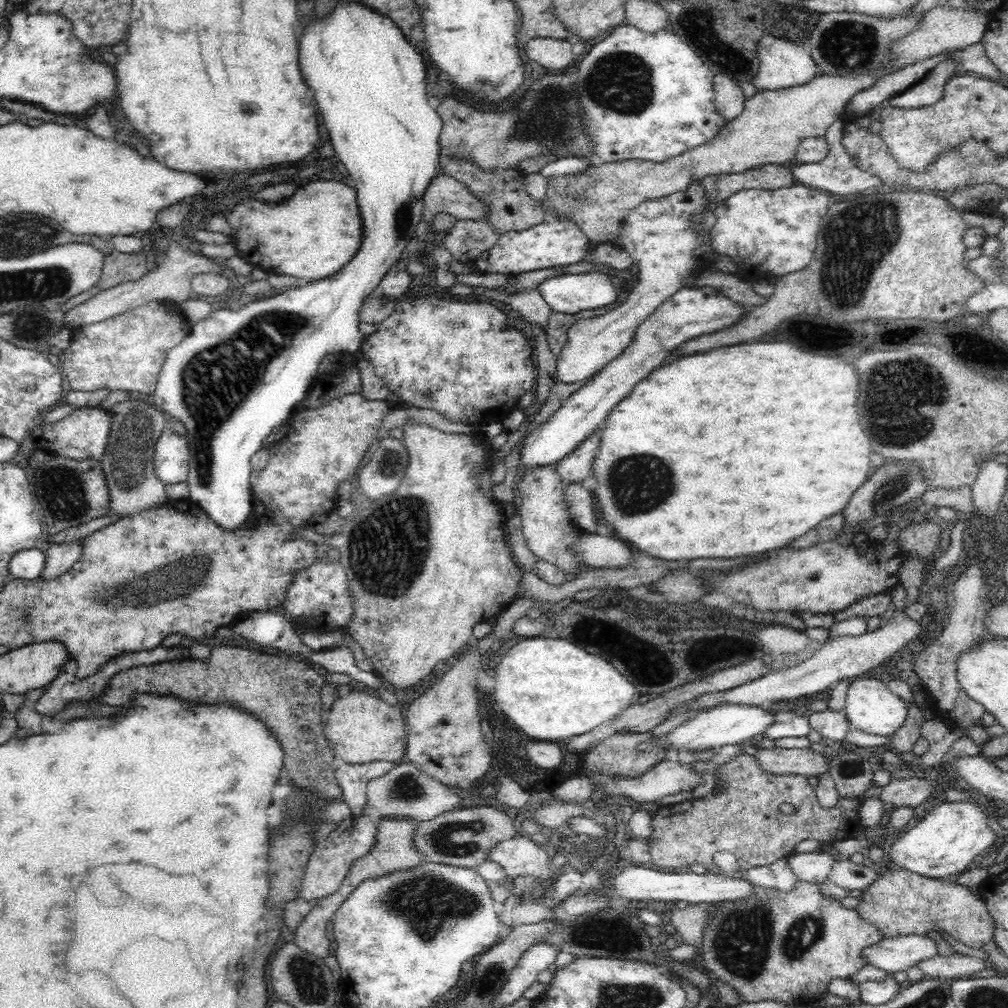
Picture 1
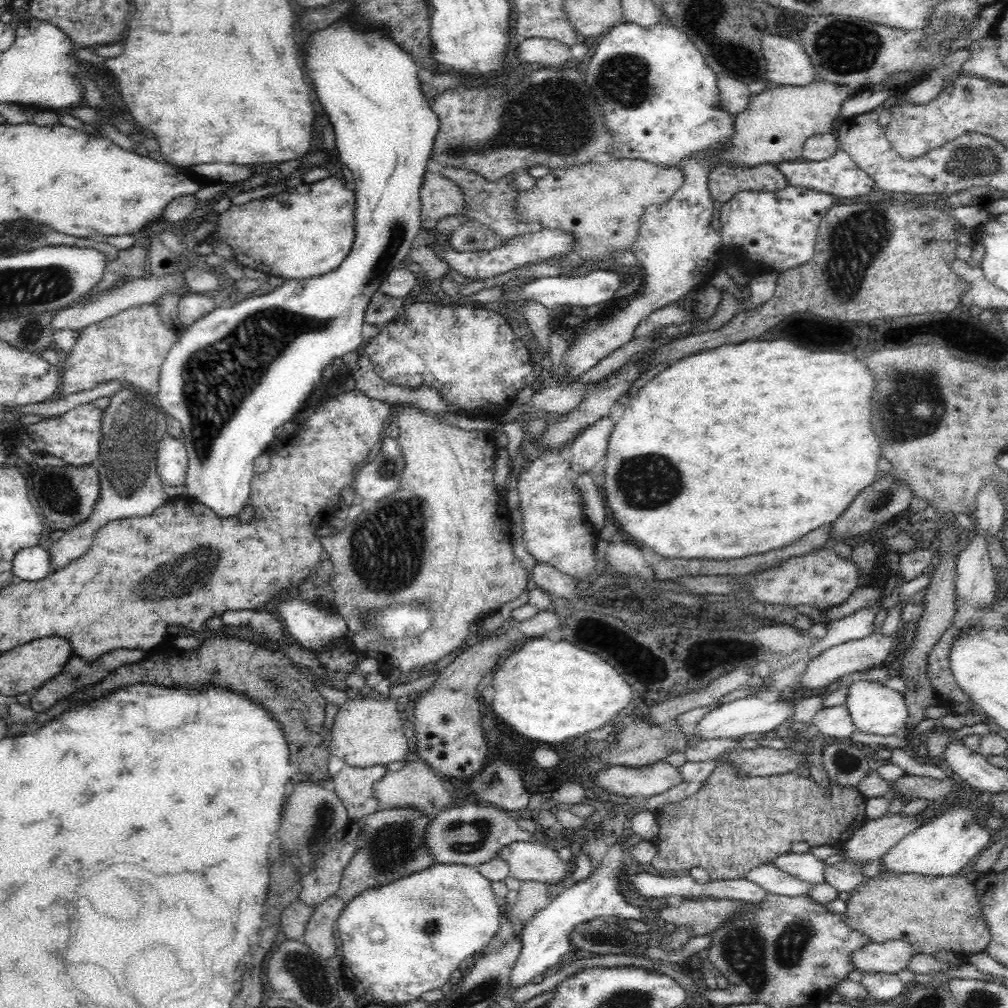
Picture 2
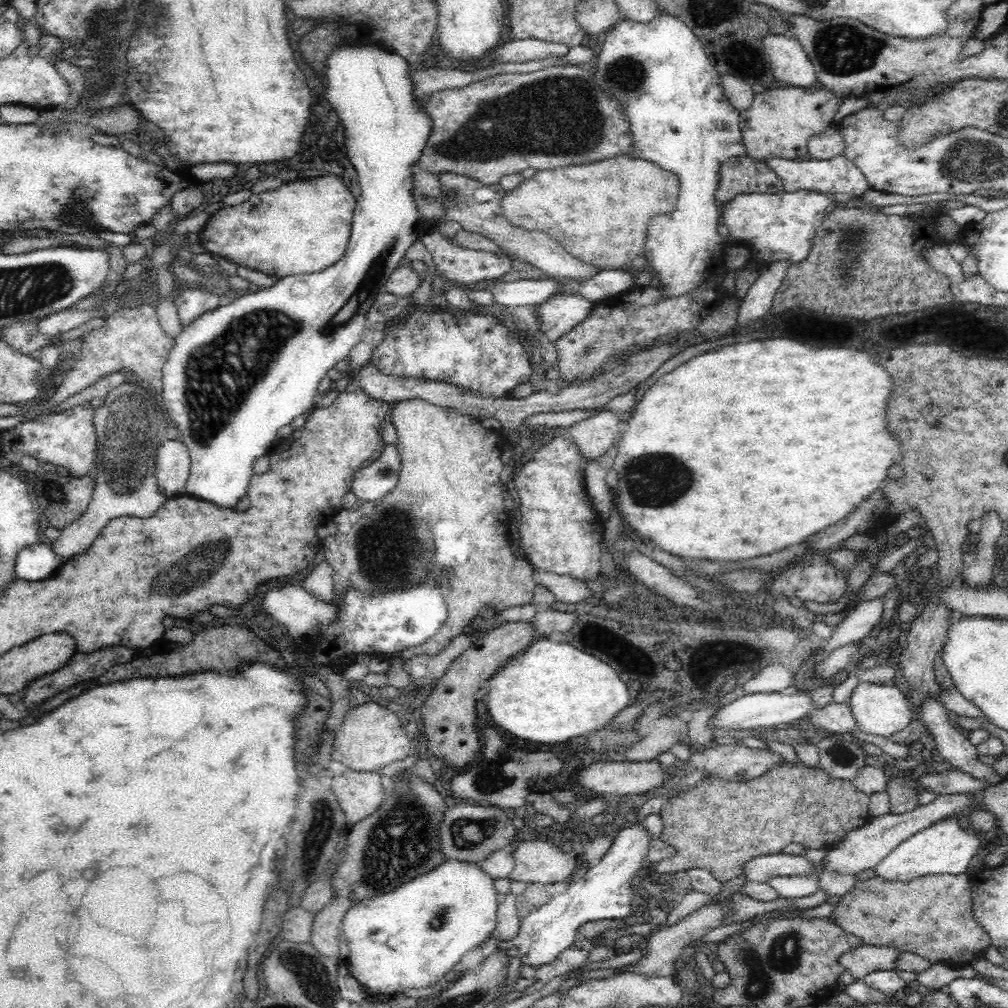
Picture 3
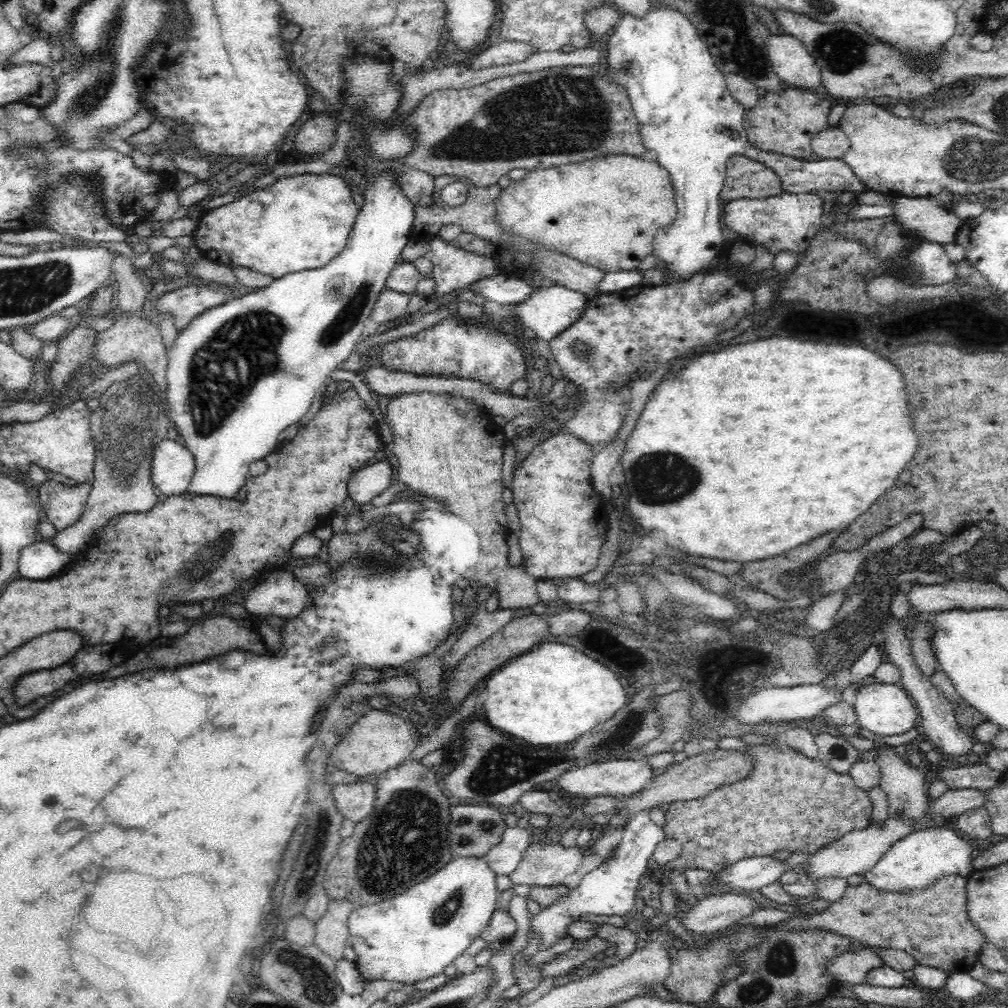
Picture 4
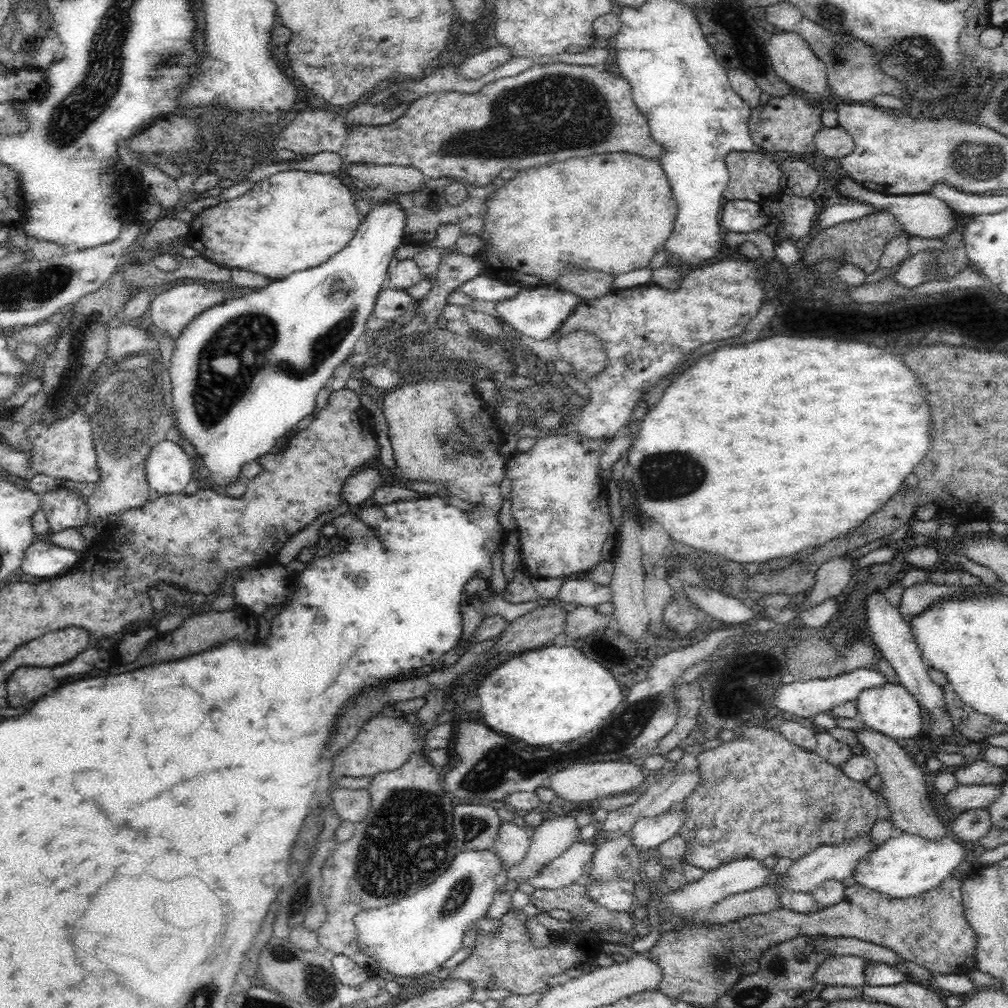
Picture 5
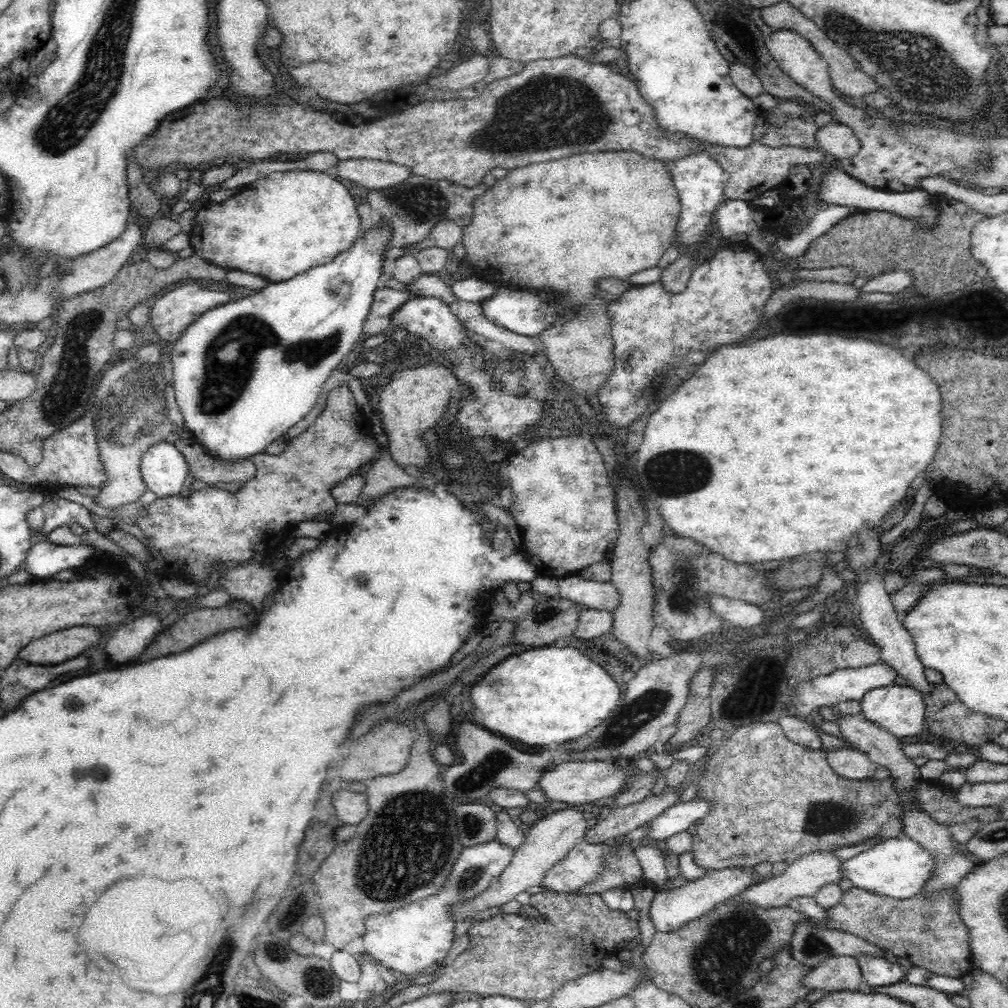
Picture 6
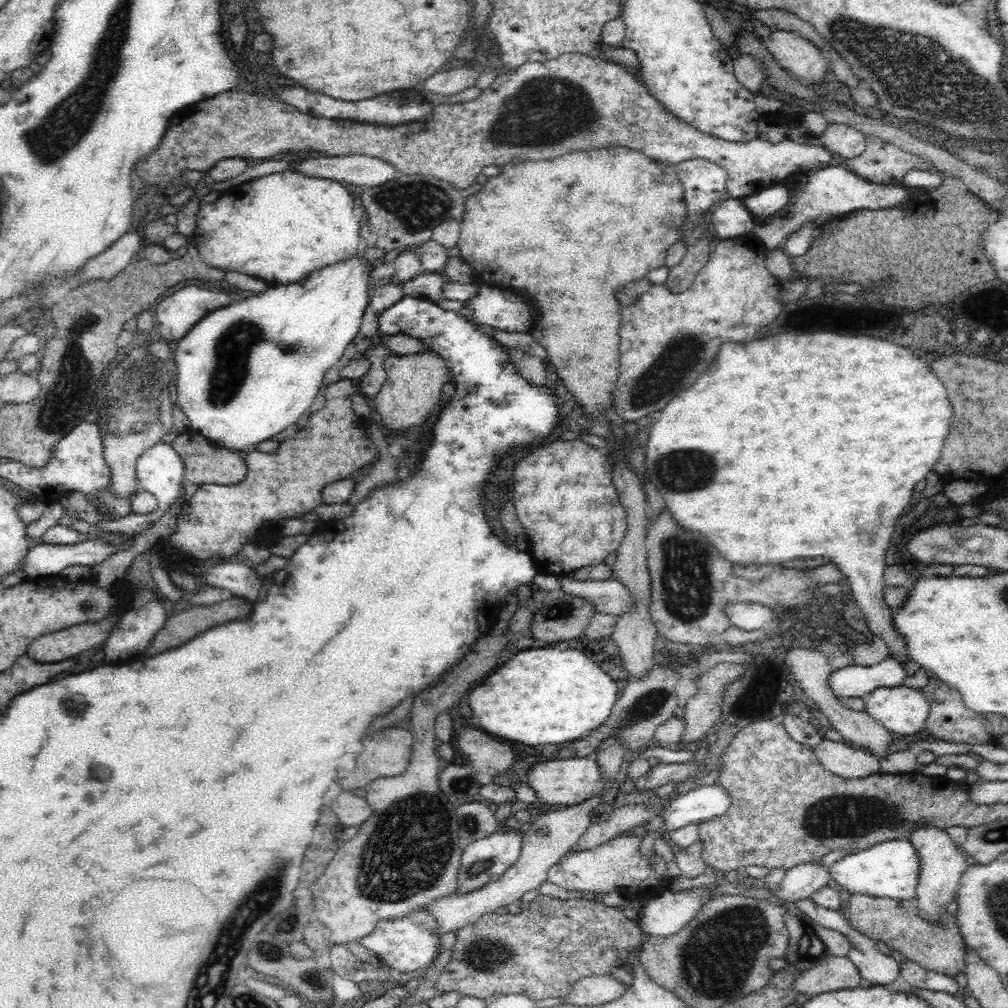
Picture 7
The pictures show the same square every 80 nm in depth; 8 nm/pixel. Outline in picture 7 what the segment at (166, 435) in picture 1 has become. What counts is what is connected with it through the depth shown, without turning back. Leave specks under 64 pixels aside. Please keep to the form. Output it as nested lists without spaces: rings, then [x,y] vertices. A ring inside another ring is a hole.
[[[157,442],[144,453],[140,454],[139,460],[136,462],[136,479],[137,483],[142,485],[143,490],[154,494],[160,505],[160,514],[180,500],[183,493],[183,476],[184,464],[180,459],[180,455],[176,453],[167,443]]]

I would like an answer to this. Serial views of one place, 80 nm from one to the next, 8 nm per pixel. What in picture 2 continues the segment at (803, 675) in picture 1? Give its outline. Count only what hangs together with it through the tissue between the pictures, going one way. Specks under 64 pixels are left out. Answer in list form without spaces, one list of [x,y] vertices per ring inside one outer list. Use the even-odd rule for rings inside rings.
[[[875,632],[865,636],[861,639],[852,639],[850,642],[840,643],[836,646],[830,647],[828,650],[822,651],[818,656],[814,657],[806,667],[806,674],[798,680],[796,688],[798,686],[804,686],[804,688],[824,688],[839,680],[843,674],[848,672],[860,672],[862,668],[872,668],[881,665],[882,660],[888,656],[888,652],[892,650],[892,646],[896,644],[896,638],[884,638],[882,634],[876,634]]]

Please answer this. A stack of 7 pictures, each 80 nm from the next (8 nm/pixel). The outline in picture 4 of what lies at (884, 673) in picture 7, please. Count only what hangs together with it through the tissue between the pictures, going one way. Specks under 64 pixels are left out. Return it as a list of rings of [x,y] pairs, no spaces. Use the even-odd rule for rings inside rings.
[[[870,674],[864,676],[860,680],[854,680],[845,687],[825,687],[821,682],[806,684],[802,686],[780,687],[780,688],[762,688],[756,694],[750,694],[744,702],[744,706],[740,706],[737,712],[737,718],[744,724],[758,724],[758,722],[768,722],[768,720],[802,720],[812,719],[818,716],[823,710],[836,703],[844,701],[844,693],[849,689],[852,691],[862,690],[866,686],[872,686],[878,680]]]

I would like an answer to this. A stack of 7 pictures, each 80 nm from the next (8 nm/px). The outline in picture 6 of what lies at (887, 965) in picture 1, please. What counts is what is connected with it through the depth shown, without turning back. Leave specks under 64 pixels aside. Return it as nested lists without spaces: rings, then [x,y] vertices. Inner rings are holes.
[[[834,956],[826,958],[820,965],[810,969],[800,986],[808,986],[812,991],[856,991],[862,980],[862,971],[854,957]]]

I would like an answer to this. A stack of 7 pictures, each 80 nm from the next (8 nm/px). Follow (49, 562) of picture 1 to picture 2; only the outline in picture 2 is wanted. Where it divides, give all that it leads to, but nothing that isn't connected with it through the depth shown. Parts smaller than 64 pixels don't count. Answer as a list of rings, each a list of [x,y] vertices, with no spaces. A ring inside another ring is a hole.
[[[122,387],[109,396],[110,404],[103,410],[101,417],[101,440],[99,445],[99,459],[90,464],[91,468],[99,474],[99,498],[95,506],[92,506],[92,514],[78,524],[70,526],[64,530],[65,534],[57,541],[53,542],[50,548],[52,572],[64,568],[68,562],[80,558],[89,546],[92,546],[96,531],[110,521],[120,518],[143,517],[152,514],[164,503],[168,503],[171,498],[162,490],[162,482],[157,474],[157,447],[161,439],[166,435],[166,420],[156,406],[148,406],[148,396],[146,392],[128,390]]]

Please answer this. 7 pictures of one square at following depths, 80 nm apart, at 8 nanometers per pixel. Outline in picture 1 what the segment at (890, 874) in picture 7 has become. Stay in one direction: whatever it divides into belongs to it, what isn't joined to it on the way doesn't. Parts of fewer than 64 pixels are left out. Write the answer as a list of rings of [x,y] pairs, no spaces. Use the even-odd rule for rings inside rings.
[[[951,802],[937,805],[916,826],[904,832],[889,848],[891,864],[930,879],[952,879],[963,873],[976,856],[994,847],[997,836],[988,826],[986,812],[968,802]]]

